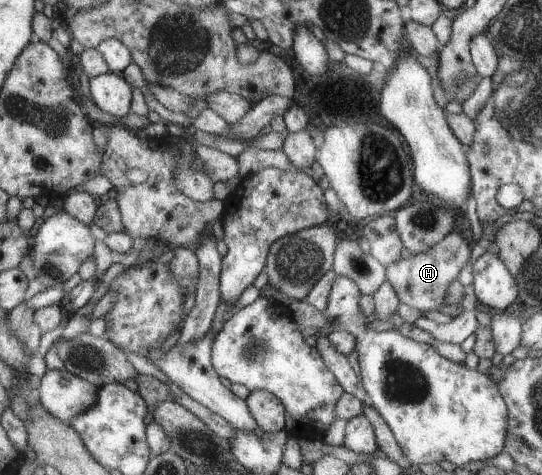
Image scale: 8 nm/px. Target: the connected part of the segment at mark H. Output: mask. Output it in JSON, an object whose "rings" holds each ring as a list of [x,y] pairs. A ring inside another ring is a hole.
{"rings":[[[451,232],[441,238],[428,250],[411,255],[408,260],[400,259],[385,267],[386,281],[393,288],[399,303],[421,310],[423,313],[435,310],[442,304],[448,284],[457,280],[459,270],[468,261],[471,243],[466,242],[457,232]]]}

